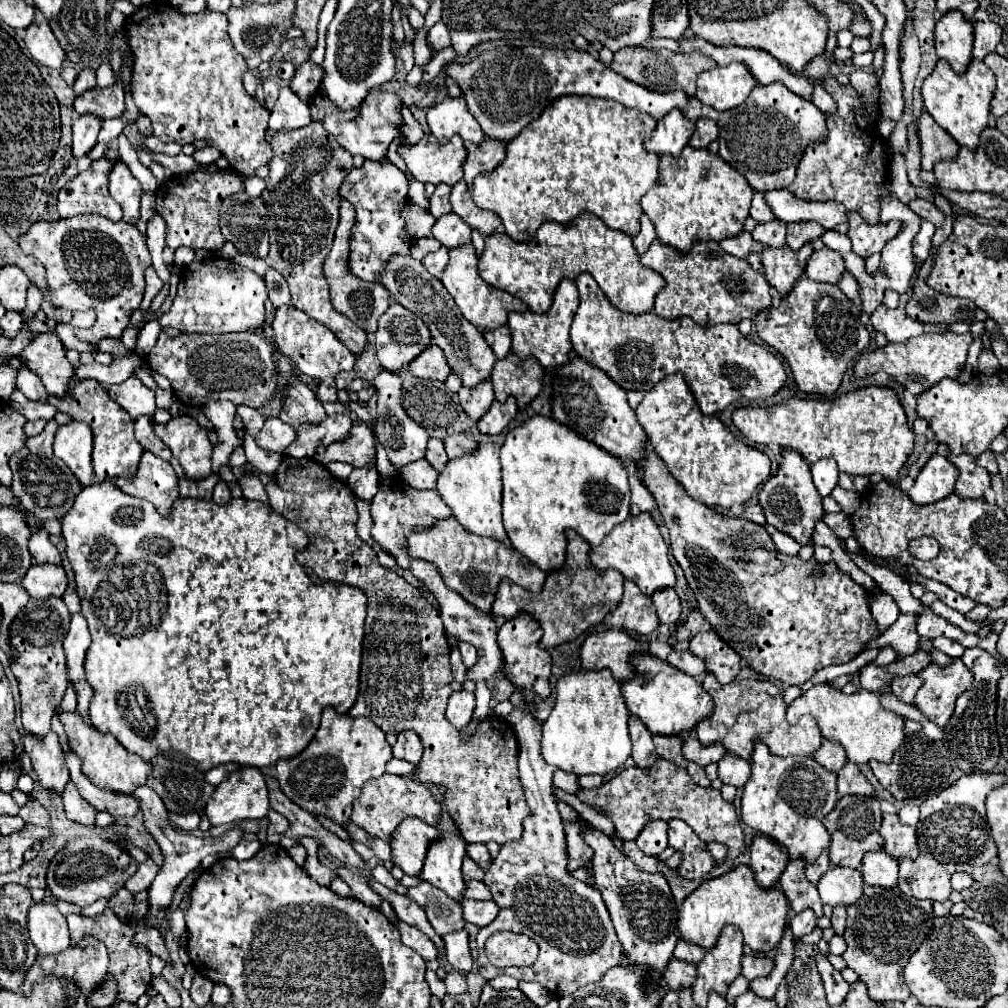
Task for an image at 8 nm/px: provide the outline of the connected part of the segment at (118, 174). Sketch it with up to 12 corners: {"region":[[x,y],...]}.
{"region":[[123,162],[109,176],[109,192],[123,220],[137,224],[141,184]]}

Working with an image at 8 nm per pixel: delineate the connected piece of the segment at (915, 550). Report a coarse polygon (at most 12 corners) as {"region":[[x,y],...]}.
{"region":[[915,538],[909,554],[919,560],[931,560],[939,552],[935,538]]}

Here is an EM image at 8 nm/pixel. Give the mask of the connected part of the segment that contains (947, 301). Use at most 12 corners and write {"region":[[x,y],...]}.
{"region":[[935,252],[923,263],[905,308],[925,324],[985,322],[971,300],[927,286]]}

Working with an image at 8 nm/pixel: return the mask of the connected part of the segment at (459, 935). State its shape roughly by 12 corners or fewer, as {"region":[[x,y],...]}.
{"region":[[467,930],[443,936],[449,964],[459,972],[473,966]]}

